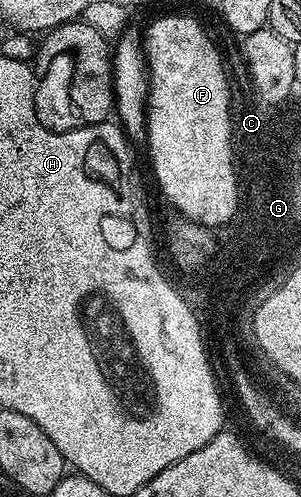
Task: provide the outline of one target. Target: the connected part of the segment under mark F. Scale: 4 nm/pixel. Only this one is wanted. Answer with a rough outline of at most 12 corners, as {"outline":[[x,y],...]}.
{"outline":[[202,21],[143,32],[160,191],[233,212],[226,91]]}

